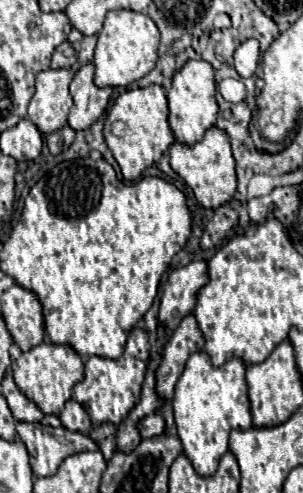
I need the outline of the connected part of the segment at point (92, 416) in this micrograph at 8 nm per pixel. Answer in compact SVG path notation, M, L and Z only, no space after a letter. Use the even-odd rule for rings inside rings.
M134 328L130 332L128 342L124 346L124 354L118 360L104 360L100 356L92 356L86 362L84 380L74 386L74 400L68 400L66 408L58 416L62 426L72 430L72 432L88 434L92 430L92 426L98 428L100 424L106 424L106 422L120 424L140 398L142 382L144 382L146 368L148 368L148 360L150 360L150 344L148 344L148 334L142 328Z

